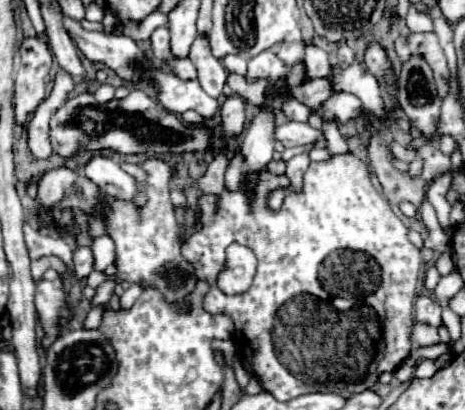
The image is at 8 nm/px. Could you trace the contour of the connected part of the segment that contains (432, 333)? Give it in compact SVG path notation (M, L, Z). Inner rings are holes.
M414 323L414 331L412 331L412 341L416 347L426 347L426 345L434 345L438 343L438 329L430 327L430 325L420 325Z

